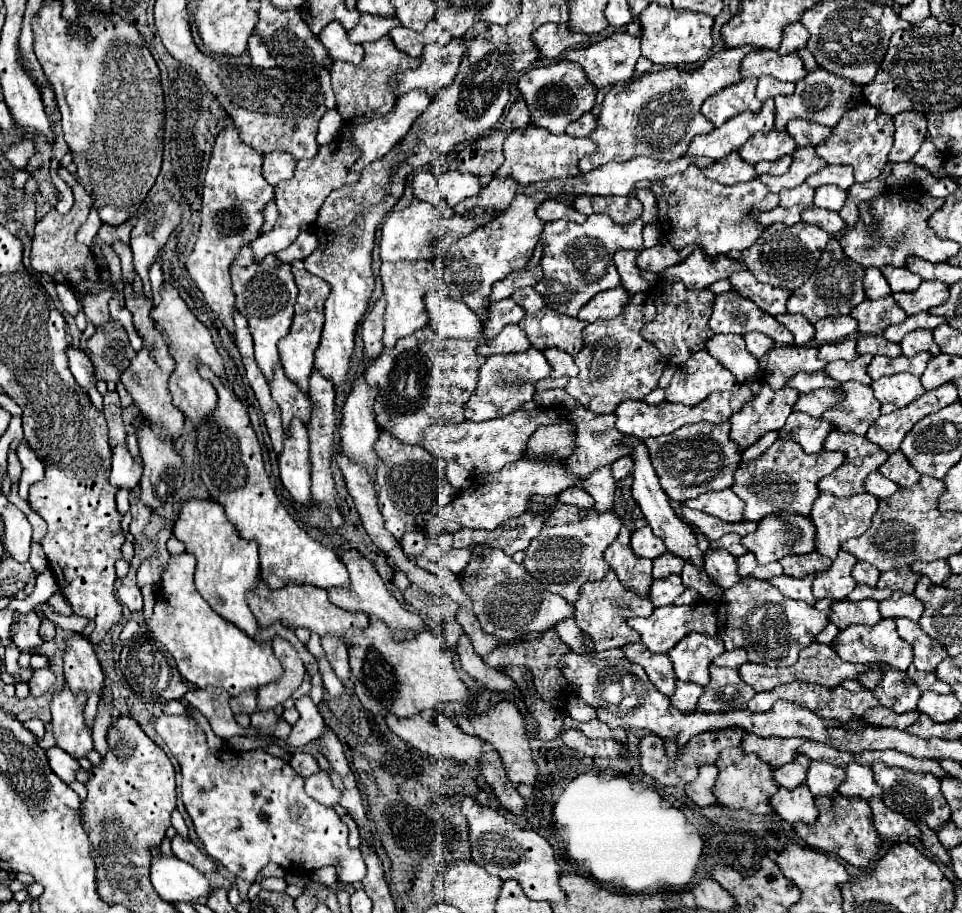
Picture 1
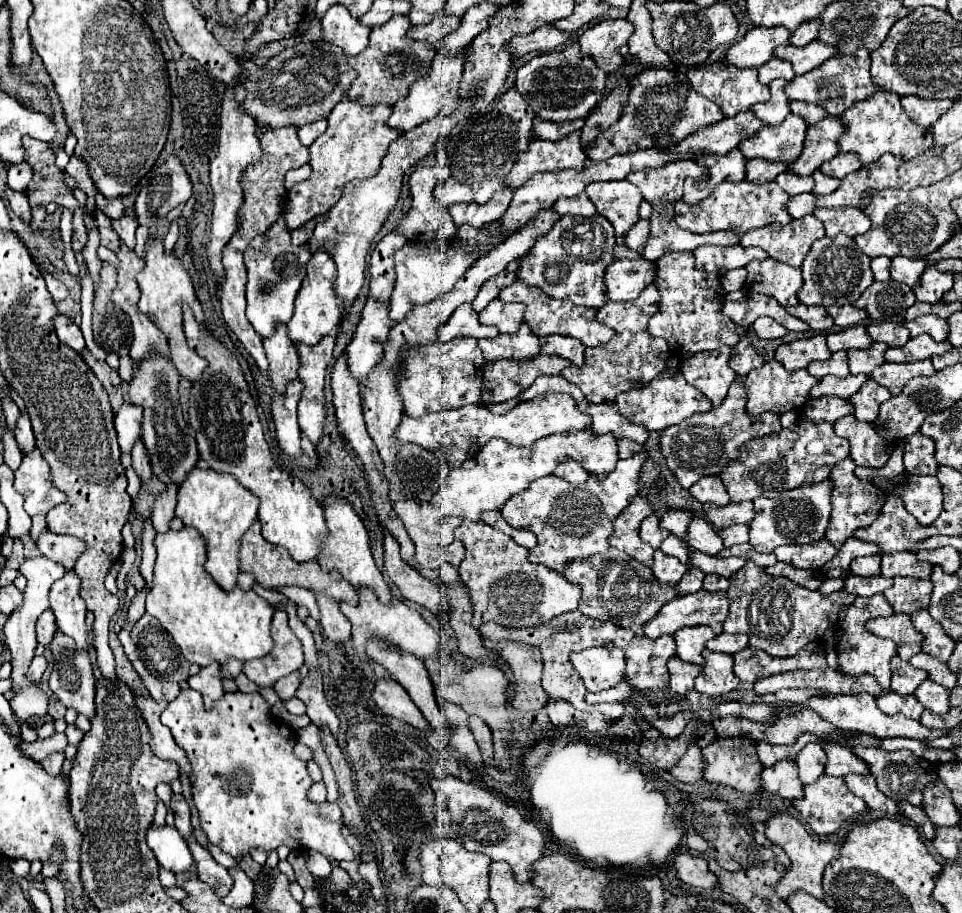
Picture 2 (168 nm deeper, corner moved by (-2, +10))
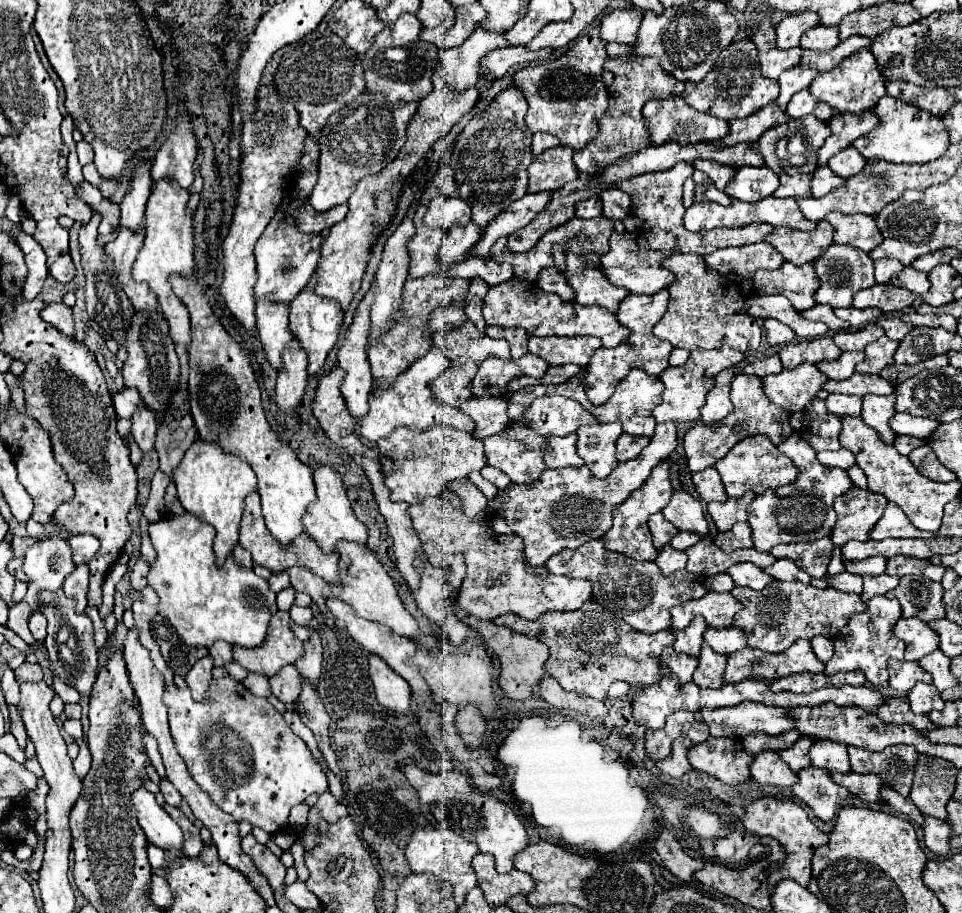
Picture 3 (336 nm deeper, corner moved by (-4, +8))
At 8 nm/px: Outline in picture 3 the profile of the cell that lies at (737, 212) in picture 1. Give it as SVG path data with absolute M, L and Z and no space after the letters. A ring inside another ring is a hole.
M770 195L766 199L760 199L758 203L744 203L744 201L732 199L732 205L728 207L722 207L718 203L694 203L684 213L684 227L688 231L704 231L704 229L716 229L716 227L746 227L750 223L768 223L772 227L790 227L800 231L812 231L816 227L816 223L804 219L804 215L800 213L792 197L776 199Z

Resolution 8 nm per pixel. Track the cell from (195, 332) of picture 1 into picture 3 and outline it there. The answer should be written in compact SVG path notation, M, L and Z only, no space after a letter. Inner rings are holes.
M156 183L156 187L150 193L150 199L146 203L146 237L144 245L140 249L140 255L136 259L136 267L132 267L134 279L138 283L148 283L150 291L156 295L160 309L164 313L164 319L170 325L170 337L176 345L190 347L190 319L186 307L176 299L172 285L168 281L170 275L180 277L192 277L194 275L194 243L192 243L192 213L186 211L188 203L188 191L182 187L176 187L174 183Z

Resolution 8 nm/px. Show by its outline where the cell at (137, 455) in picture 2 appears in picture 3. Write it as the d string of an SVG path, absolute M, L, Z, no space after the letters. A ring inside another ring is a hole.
M140 403L138 413L132 417L132 437L134 437L136 445L142 449L144 455L148 455L148 453L154 449L156 431L158 431L156 419L154 419L152 413L144 407L144 403Z

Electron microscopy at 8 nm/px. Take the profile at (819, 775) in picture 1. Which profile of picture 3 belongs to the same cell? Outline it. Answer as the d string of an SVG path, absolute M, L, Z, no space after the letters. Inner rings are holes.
M800 737L800 739L794 743L794 747L782 751L780 757L784 759L784 763L788 763L788 767L790 767L794 773L798 773L798 771L802 771L802 769L806 769L806 767L812 765L810 755L808 755L808 751L810 751L812 745L814 745L814 741L812 741L810 737Z

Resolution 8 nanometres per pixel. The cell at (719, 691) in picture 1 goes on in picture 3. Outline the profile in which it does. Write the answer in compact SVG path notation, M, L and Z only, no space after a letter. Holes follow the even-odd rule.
M704 643L702 653L700 653L700 665L694 671L694 683L702 689L722 689L726 685L726 681L724 681L726 663L728 663L726 655L712 651Z

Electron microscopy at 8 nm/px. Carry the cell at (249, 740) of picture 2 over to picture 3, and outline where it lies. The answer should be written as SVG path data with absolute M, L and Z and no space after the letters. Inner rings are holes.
M226 675L226 677L222 677L222 679L214 679L212 681L212 691L208 693L208 699L206 701L194 701L192 699L192 695L190 695L190 691L188 691L188 687L184 687L184 689L178 689L178 687L174 687L174 689L166 689L166 693L164 693L164 703L168 705L168 719L170 719L170 731L172 731L172 737L174 737L174 743L176 743L176 749L178 749L178 753L180 753L180 757L184 757L186 759L186 765L188 765L188 771L190 771L190 775L194 777L194 781L210 795L210 799L222 809L222 811L226 811L226 813L230 813L234 819L236 819L236 823L240 823L240 821L248 821L252 827L260 827L260 829L264 829L266 833L282 833L282 831L286 831L288 829L288 813L290 813L290 809L296 805L296 803L300 803L300 801L304 801L306 797L309 795L319 792L319 794L324 793L328 790L328 779L324 773L322 773L322 769L320 769L320 765L312 759L312 755L310 755L310 751L306 749L306 745L304 745L304 741L288 727L288 723L284 721L284 717L272 707L272 703L268 701L268 699L264 699L264 697L256 697L256 695L252 695L242 683L238 683L238 681L234 681L230 675Z

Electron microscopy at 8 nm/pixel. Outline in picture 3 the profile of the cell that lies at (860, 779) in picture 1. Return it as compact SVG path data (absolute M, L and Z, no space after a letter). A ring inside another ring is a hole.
M814 741L810 749L810 759L812 759L812 765L828 771L838 771L838 773L852 771L846 745L836 741Z

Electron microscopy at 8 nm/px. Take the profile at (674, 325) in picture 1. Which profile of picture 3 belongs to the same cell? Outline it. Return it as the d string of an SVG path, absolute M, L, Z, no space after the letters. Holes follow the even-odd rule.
M676 253L666 257L662 267L674 273L674 281L668 285L668 311L654 327L658 339L670 341L674 347L688 351L728 345L740 353L748 353L760 345L760 327L756 319L744 313L744 297L738 293L738 285L708 267L702 255Z

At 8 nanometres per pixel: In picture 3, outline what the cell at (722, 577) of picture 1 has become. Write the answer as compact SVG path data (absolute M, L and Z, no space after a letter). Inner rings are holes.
M674 491L670 503L662 513L666 521L670 521L676 529L696 533L700 539L710 539L702 503L686 491Z

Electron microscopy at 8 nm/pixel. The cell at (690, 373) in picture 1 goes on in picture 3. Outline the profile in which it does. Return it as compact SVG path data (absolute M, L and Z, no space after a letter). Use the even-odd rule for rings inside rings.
M728 367L714 377L714 387L708 391L706 405L700 411L702 421L720 421L720 419L724 419L724 415L728 415L732 411L732 401L728 397L728 391L730 391L730 383L734 379L734 371L736 371L736 367Z

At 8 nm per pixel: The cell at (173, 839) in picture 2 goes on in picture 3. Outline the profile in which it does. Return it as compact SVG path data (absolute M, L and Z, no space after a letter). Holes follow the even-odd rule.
M138 789L136 793L132 793L132 801L138 809L138 823L144 829L148 841L162 851L174 851L182 855L182 831L172 821L172 817L168 817L168 813L156 803L156 797L146 789Z

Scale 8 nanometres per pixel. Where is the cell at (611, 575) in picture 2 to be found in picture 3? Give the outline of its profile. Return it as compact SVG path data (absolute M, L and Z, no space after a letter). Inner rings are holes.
M592 541L576 551L560 551L560 555L552 555L548 559L548 571L556 575L576 575L592 581L592 601L610 609L618 619L626 621L640 633L656 633L670 627L670 609L682 605L690 599L700 599L708 593L704 587L704 579L692 575L684 569L682 575L662 575L656 563L640 563L616 551L604 547L604 541Z

